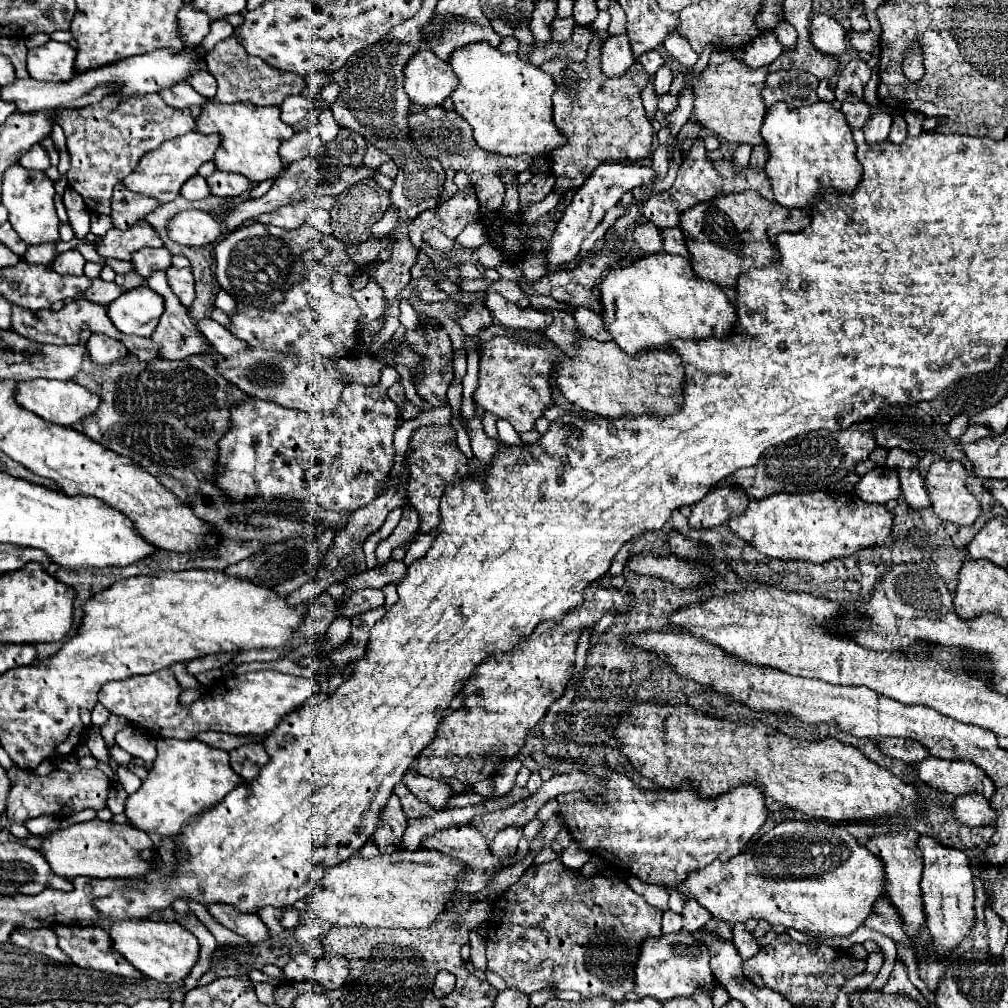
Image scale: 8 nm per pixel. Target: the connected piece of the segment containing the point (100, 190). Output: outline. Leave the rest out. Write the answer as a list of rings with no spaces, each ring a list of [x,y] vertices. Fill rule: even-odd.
[[[159,94],[137,96],[137,100],[107,96],[81,110],[63,110],[59,126],[65,132],[71,154],[71,170],[67,172],[69,186],[83,198],[89,212],[109,214],[113,186],[135,170],[143,154],[159,148],[165,140],[191,132],[193,124],[195,120],[189,110],[175,110],[165,104]]]

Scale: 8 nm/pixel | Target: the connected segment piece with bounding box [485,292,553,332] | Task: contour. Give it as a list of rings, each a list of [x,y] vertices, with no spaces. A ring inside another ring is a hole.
[[[487,292],[485,306],[489,308],[493,320],[505,328],[523,328],[523,330],[539,330],[545,332],[545,328],[553,322],[549,314],[543,314],[535,308],[521,308],[515,302],[505,300],[497,292]]]

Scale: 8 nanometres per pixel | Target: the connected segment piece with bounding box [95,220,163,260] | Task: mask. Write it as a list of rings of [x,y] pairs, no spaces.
[[[139,220],[137,224],[133,224],[129,230],[117,230],[111,228],[101,242],[95,246],[97,254],[101,258],[113,258],[113,260],[129,260],[133,252],[145,248],[145,246],[163,246],[161,238],[157,236],[157,232],[145,222]]]

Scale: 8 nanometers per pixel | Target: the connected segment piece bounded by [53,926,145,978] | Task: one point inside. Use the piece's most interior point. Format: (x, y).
(91, 948)

